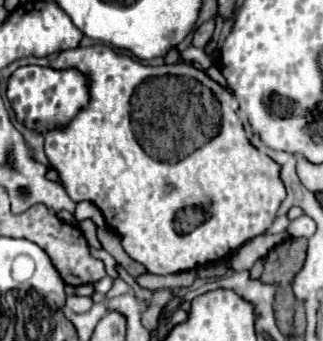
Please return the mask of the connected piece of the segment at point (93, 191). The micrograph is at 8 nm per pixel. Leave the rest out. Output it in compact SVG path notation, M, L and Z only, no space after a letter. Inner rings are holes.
M106 45L94 47L76 47L58 53L58 57L50 63L50 67L78 67L82 73L90 75L90 107L82 109L68 127L54 129L46 133L44 147L50 167L58 173L62 187L70 195L70 199L88 199L92 201L104 215L106 223L120 235L120 243L124 251L146 267L152 275L172 275L188 269L206 267L208 263L222 261L238 251L246 241L264 235L272 225L276 211L280 209L282 201L286 199L286 187L280 177L280 165L270 159L268 155L260 153L254 145L250 145L246 137L246 129L238 117L238 103L232 95L218 83L214 83L204 71L192 67L190 63L174 63L174 65L142 65L140 61L132 59L130 55L116 53ZM160 75L186 75L202 81L206 87L214 91L222 105L222 131L218 137L210 139L206 145L196 149L188 159L178 163L158 163L150 159L142 147L138 145L134 133L130 131L130 97L134 89L148 77ZM200 205L206 209L208 219L194 229L190 235L180 237L172 227L172 217L178 209Z

